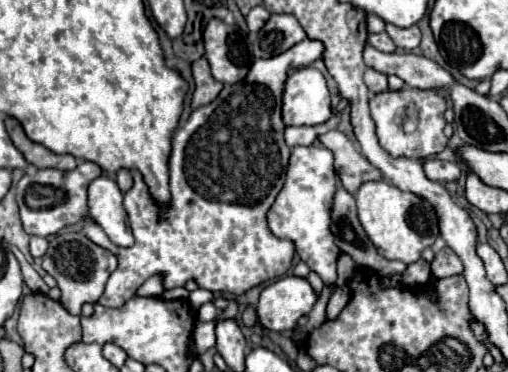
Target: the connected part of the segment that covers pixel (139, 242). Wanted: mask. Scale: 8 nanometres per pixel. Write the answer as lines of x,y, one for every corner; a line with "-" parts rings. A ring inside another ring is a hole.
305,38
279,56
273,56
269,60
255,60
245,80
233,86
223,86
221,94
211,104
193,110
189,120
173,136
173,152
169,160
171,206
163,214
161,222
157,220
159,208
153,202
141,174
133,172
133,188
127,190
123,198
123,206
129,216
135,240
133,246
123,248
110,243
103,229
91,222
89,216
85,218
83,228
87,238
113,252
119,262
117,270
107,280
105,292
99,300
101,306
121,308
135,294
135,290
155,274
161,274
165,290
185,286
185,282
195,280
199,288
205,288
209,292
229,292
233,296
239,296
267,280
283,276
291,268
295,256
293,242
273,236
267,226
267,212
285,184
285,172
291,154
291,148
283,140
285,124
281,120
281,94
285,78
293,70
309,66
313,60
321,58
321,54
323,44

